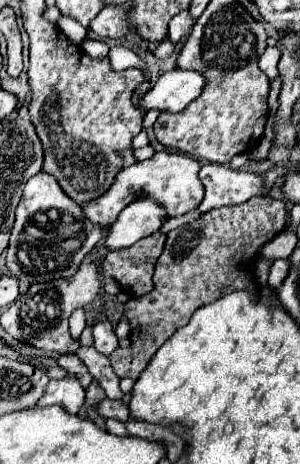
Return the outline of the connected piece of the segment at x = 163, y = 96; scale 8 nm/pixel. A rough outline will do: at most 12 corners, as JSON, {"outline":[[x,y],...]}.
{"outline":[[169,70],[139,108],[181,112],[203,90],[193,70]]}

